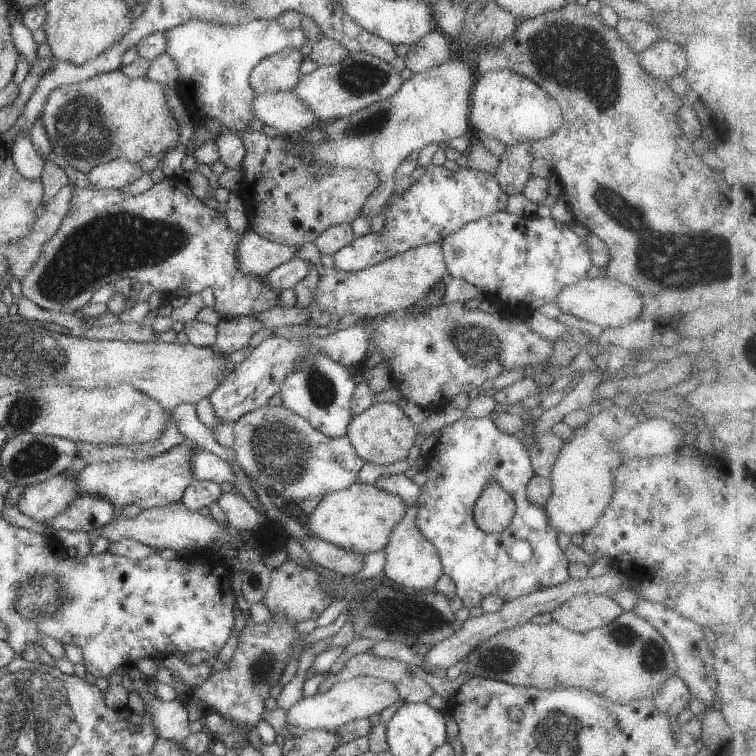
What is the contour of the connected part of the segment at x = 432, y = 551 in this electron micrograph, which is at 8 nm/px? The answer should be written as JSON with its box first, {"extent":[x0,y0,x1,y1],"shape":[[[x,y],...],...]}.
{"extent":[383,504,444,592],"shape":[[[416,504],[406,509],[404,518],[396,524],[396,528],[390,534],[389,543],[383,548],[386,552],[386,564],[384,566],[384,574],[388,582],[403,587],[410,592],[434,591],[437,580],[444,575],[442,570],[442,562],[438,550],[430,540],[426,540],[418,526],[416,526]]]}

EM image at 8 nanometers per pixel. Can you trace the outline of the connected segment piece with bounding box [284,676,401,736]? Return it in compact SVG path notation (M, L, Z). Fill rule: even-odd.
M357 676L344 682L333 684L329 690L322 694L314 694L308 698L301 698L287 711L284 711L284 727L294 726L296 736L308 730L318 728L328 731L340 728L342 724L356 719L368 719L372 714L380 714L384 708L391 706L401 697L396 684L374 677Z

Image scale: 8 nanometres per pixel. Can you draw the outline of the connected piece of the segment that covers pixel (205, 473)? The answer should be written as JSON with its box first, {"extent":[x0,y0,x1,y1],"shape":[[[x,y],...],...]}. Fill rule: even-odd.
{"extent":[190,446,237,486],"shape":[[[197,446],[192,450],[190,468],[192,468],[194,481],[212,481],[218,484],[230,482],[232,486],[237,486],[237,480],[231,464],[201,447]]]}

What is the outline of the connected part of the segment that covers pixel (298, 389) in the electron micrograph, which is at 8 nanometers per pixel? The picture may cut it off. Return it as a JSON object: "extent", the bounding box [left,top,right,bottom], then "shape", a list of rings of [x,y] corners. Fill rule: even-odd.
{"extent":[280,352,358,438],"shape":[[[312,352],[304,356],[284,378],[280,396],[284,407],[308,420],[318,432],[330,438],[342,438],[347,436],[352,422],[351,400],[358,381],[356,370],[336,364],[322,352]]]}

